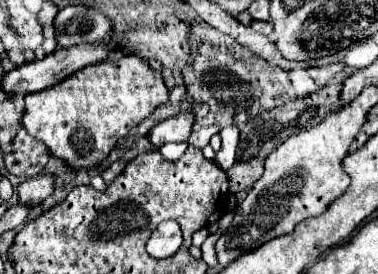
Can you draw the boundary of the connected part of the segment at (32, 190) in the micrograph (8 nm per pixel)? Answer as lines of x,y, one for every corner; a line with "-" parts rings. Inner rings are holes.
42,174
40,178
32,178
26,180
24,184
20,184
18,192
20,192
20,200
32,200
32,202
42,202
44,198
48,198
54,192
56,186
56,176
54,174

